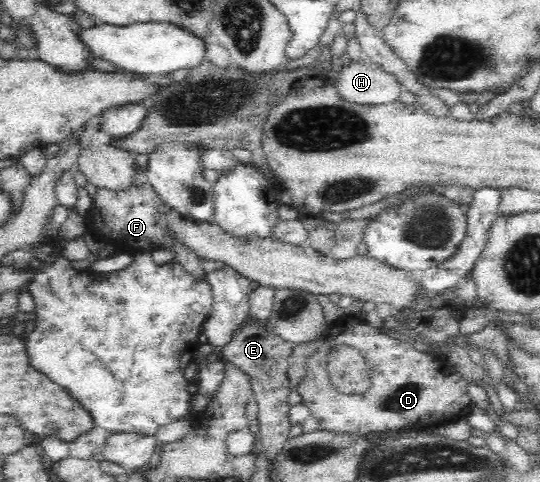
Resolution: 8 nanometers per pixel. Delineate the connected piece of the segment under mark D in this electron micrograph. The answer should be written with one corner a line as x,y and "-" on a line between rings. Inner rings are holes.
355,322
350,324
345,330
341,330
335,336
329,334
326,336
326,342
323,346
319,346
311,358
307,360
307,375
298,385
298,394
302,398
301,404
307,405
311,415
319,420
317,429
328,430
333,432
349,432
359,434
376,433
377,431
386,431
387,429
405,429
409,428
409,422
421,422
425,420
427,423
435,421
435,418
445,418
445,414
455,412
455,410
465,410
466,412
474,406
469,397
468,384
457,373
451,374
445,370
445,366
441,366
441,362
434,358
431,352
423,350
419,352
412,344
401,342
401,340
391,338
377,327
367,324
367,322
-
336,345
346,345
355,348
365,359
367,369
370,372
371,387
369,391
361,395
347,396
337,392
328,380
328,372
326,370
330,349

